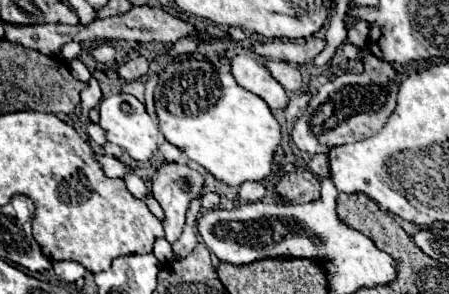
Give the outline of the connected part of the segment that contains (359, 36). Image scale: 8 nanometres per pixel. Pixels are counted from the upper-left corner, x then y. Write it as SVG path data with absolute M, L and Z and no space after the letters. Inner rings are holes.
M359 21L352 30L349 30L346 42L354 44L358 47L364 47L368 41L370 26L366 21Z

